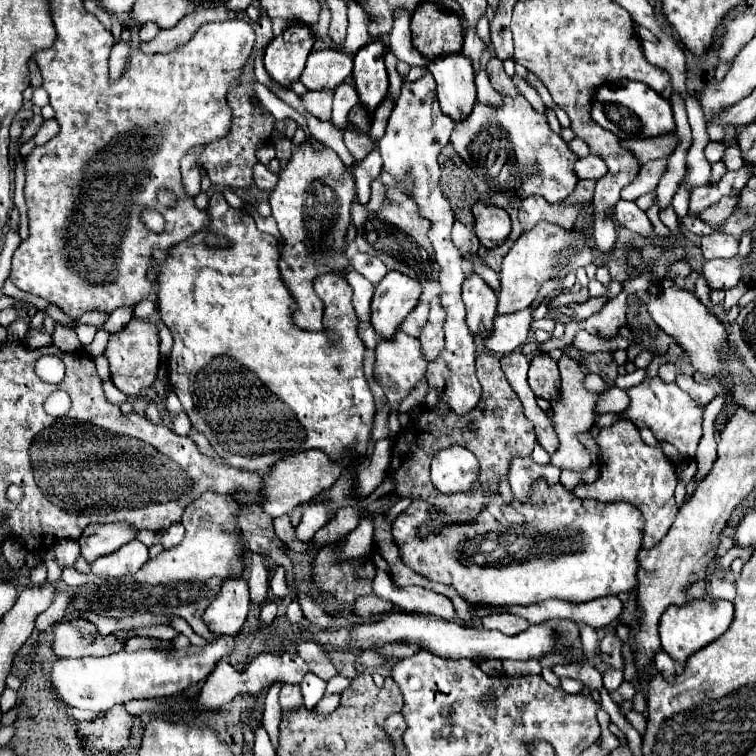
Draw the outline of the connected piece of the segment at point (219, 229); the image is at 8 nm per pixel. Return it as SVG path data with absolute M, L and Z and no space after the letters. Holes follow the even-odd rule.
M218 191L212 195L207 211L212 216L208 227L172 247L156 267L160 319L174 335L168 381L180 397L192 427L210 441L226 465L246 471L268 471L276 459L308 449L320 449L332 459L364 457L376 409L362 371L366 347L356 335L358 319L352 307L352 287L334 273L318 277L314 289L326 305L324 329L300 329L292 319L296 305L278 269L278 239L258 231L254 219L246 223L246 213L232 209ZM209 232L228 237L234 245L230 249L210 249L204 243ZM328 331L342 337L340 345L328 343Z

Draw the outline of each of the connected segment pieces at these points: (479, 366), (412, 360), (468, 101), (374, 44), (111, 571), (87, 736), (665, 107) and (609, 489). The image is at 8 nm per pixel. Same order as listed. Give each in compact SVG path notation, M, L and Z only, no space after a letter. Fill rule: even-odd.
M482 353L476 357L476 377L482 385L482 397L476 409L466 415L456 417L456 413L448 407L446 401L438 399L438 403L430 409L426 405L420 407L418 417L412 417L410 423L396 435L392 443L392 459L388 465L388 475L394 479L394 495L404 499L422 499L428 505L450 515L450 523L476 521L482 507L490 503L490 495L498 493L498 483L508 475L510 463L514 457L528 457L536 445L536 435L532 423L524 417L520 409L520 399L512 393L508 381L504 381L504 373L500 369L500 359L490 353ZM450 445L462 445L472 451L478 459L478 479L472 491L468 493L440 493L430 481L430 459L434 451L446 449Z
M398 331L392 339L380 339L376 345L376 361L374 361L374 375L380 379L380 385L384 389L384 395L388 397L392 411L398 413L400 401L410 393L410 389L424 377L428 363L424 361L420 353L420 341L414 337L408 337L406 333Z
M462 53L436 57L428 63L428 71L438 83L440 109L456 123L464 121L476 103L472 61Z
M370 41L364 45L354 57L354 81L356 91L360 95L360 103L374 111L378 103L388 93L388 75L384 65L384 55L388 53L388 45L382 41Z
M130 541L118 551L104 555L92 563L92 573L98 577L124 577L136 573L148 561L148 547L142 541Z
M116 705L106 711L104 717L90 721L90 723L78 723L80 725L80 735L84 735L84 745L88 749L96 751L120 751L128 745L130 739L130 727L132 719L124 705Z
M620 79L614 83L600 85L592 95L590 115L600 127L612 131L618 139L658 137L674 131L674 117L670 103L660 93L652 91L648 85L630 79Z
M616 421L610 427L600 429L596 443L600 447L600 475L592 485L576 487L574 495L580 499L596 499L596 501L626 501L636 505L646 519L646 535L644 547L652 547L658 543L664 533L672 527L672 521L678 513L674 501L676 475L672 463L666 459L662 449L648 447L640 439L640 431L630 421Z

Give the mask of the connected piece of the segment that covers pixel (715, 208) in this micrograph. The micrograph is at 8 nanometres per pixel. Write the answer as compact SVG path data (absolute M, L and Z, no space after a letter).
M723 197L722 201L718 201L716 205L710 205L708 209L704 209L698 215L698 219L702 219L708 225L724 225L724 221L730 217L730 213L738 201L739 197Z

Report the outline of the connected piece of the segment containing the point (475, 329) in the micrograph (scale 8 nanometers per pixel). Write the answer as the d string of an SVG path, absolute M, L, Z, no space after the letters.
M470 275L462 283L462 301L466 305L466 321L474 335L484 337L496 317L496 293L480 277Z

